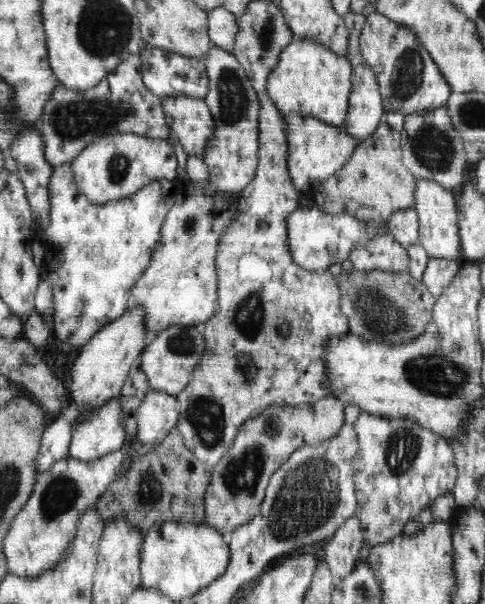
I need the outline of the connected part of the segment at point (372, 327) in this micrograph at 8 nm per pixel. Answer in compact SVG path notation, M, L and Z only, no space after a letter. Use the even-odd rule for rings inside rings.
M342 271L336 277L340 291L340 310L348 318L348 331L365 341L385 345L409 343L425 331L433 319L435 296L425 287L422 280L414 278L409 271L370 272Z

